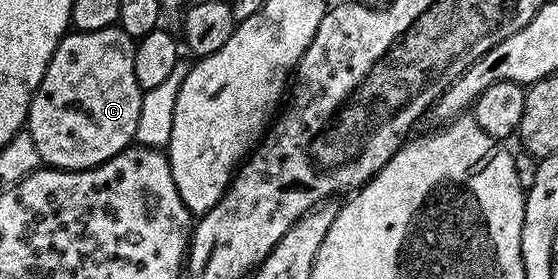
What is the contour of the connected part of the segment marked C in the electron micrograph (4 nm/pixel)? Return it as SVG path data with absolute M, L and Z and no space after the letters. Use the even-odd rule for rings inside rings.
M119 25L102 28L98 32L76 30L75 32L69 32L64 35L64 39L60 41L58 48L52 54L50 64L42 76L42 84L38 84L38 88L32 94L32 103L28 109L26 133L32 138L34 148L37 149L40 161L45 167L57 170L90 170L93 166L100 166L103 162L109 162L115 154L120 154L123 150L133 145L136 137L136 129L138 128L138 112L142 108L142 100L144 99L144 95L138 84L138 76L134 76L135 55L136 42L125 30L121 30Z

